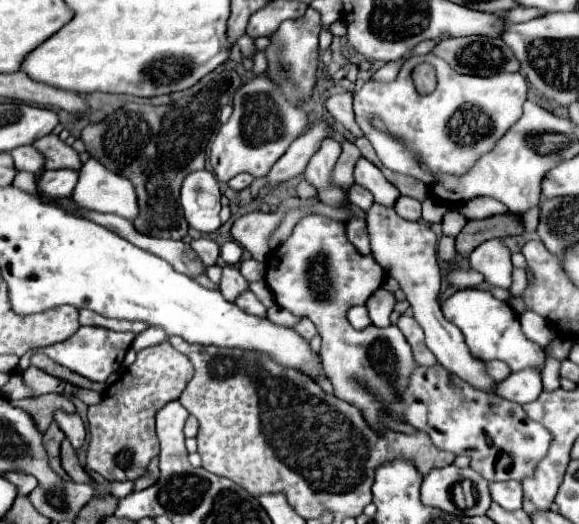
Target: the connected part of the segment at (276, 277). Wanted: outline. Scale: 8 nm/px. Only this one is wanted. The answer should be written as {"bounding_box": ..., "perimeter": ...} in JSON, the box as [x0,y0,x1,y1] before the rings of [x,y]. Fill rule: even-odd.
{"bounding_box":[265,214,417,432],"perimeter":[[[321,214],[301,218],[295,224],[291,236],[269,252],[265,264],[265,280],[275,294],[275,302],[295,316],[307,316],[323,336],[321,358],[325,372],[333,382],[335,396],[359,408],[369,426],[381,432],[383,424],[379,422],[379,416],[389,414],[389,410],[383,402],[377,402],[375,396],[389,402],[401,394],[407,386],[411,370],[417,364],[413,360],[411,348],[407,346],[407,340],[397,326],[369,326],[355,330],[347,320],[347,312],[349,308],[367,302],[367,298],[383,284],[385,270],[375,262],[375,258],[371,258],[371,254],[363,256],[355,250],[345,234],[343,222]],[[359,382],[365,382],[367,388],[363,388]]]}

